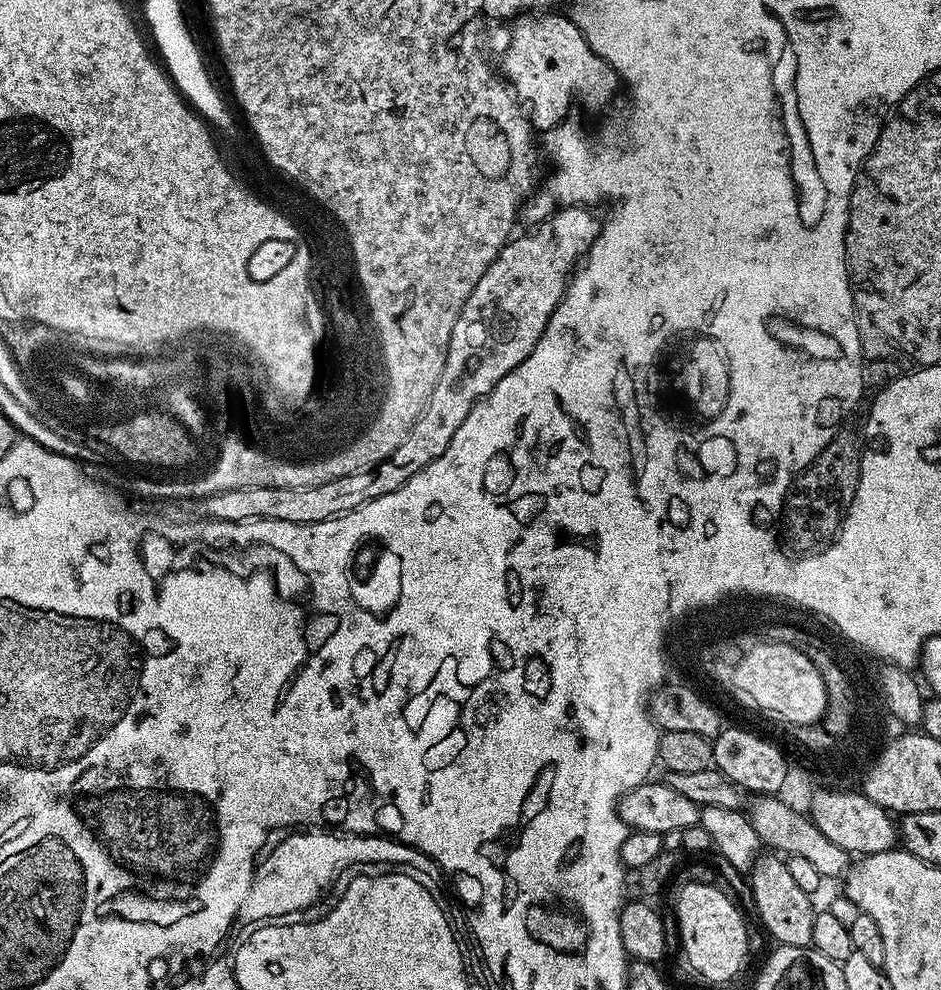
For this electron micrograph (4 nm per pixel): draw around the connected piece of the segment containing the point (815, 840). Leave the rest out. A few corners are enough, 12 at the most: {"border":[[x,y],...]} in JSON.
{"border":[[776,794],[746,815],[765,849],[843,877],[850,854]]}

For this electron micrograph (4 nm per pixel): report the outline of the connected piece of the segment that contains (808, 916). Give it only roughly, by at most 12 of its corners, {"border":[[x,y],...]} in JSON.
{"border":[[785,861],[752,865],[760,924],[786,948],[812,943],[813,897]]}

